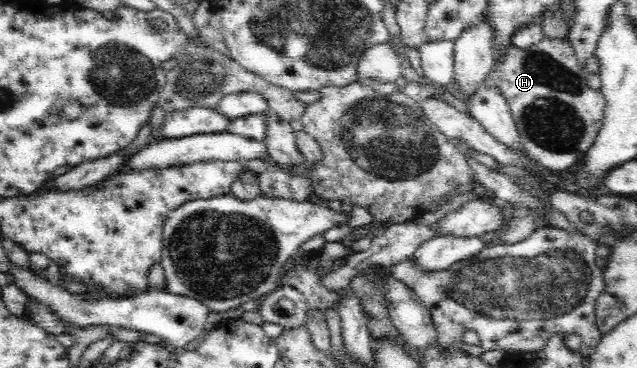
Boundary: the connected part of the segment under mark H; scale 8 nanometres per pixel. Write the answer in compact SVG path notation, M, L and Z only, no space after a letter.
M543 37L526 48L505 44L498 48L492 68L480 85L487 90L498 88L510 107L527 154L542 168L557 173L590 150L603 125L606 98L600 90L588 87L586 76L586 70L578 67L571 43Z

